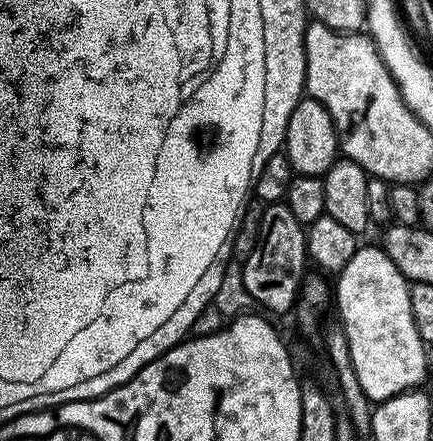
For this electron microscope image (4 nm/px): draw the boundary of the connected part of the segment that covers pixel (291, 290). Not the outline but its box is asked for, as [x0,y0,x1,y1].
[242,203,309,313]

